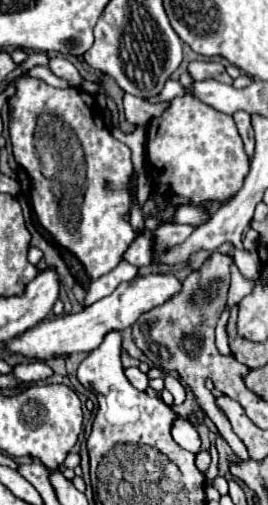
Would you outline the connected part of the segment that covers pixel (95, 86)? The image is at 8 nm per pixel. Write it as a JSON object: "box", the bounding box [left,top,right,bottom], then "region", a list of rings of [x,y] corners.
{"box":[49,57,99,95],"region":[[[53,57],[53,59],[49,61],[49,69],[51,69],[51,71],[57,75],[57,77],[65,79],[65,81],[67,81],[71,87],[83,89],[83,91],[87,91],[87,93],[91,93],[91,95],[99,93],[99,83],[83,79],[83,77],[81,77],[81,73],[77,71],[77,67],[75,67],[73,63],[69,63],[67,59]]]}

